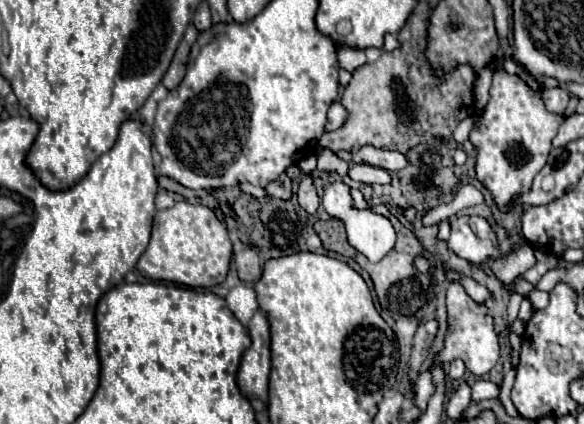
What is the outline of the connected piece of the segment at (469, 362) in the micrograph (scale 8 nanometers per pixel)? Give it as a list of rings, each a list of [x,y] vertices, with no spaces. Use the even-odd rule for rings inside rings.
[[[451,283],[447,289],[447,311],[449,311],[449,333],[445,337],[443,349],[435,355],[437,363],[449,363],[453,359],[463,359],[465,367],[481,377],[487,375],[499,361],[499,337],[493,327],[493,319],[487,315],[487,307],[475,303],[459,283]]]

